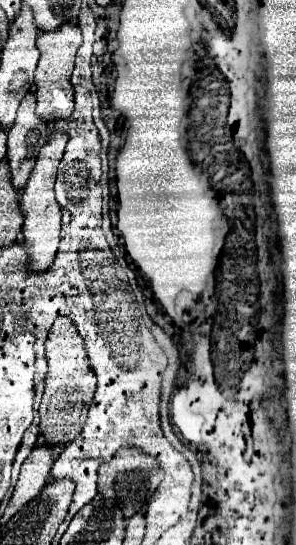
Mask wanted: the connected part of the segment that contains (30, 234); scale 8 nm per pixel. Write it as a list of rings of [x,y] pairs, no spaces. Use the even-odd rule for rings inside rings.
[[[54,131],[48,139],[46,145],[40,149],[36,165],[30,173],[30,179],[22,191],[22,211],[24,211],[24,247],[30,253],[30,271],[32,273],[42,273],[48,269],[56,257],[58,243],[60,243],[60,205],[54,197],[54,181],[56,181],[56,169],[58,163],[64,155],[64,147],[68,143],[68,133],[66,131]]]

